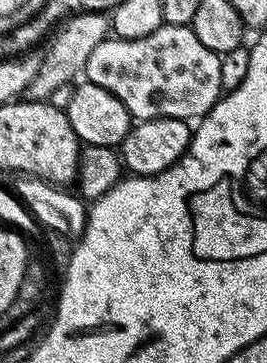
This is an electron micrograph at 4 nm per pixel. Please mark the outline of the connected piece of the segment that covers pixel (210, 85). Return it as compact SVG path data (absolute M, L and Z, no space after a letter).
M164 23L147 38L107 38L99 42L87 58L83 76L88 83L115 94L134 121L154 120L157 116L192 121L209 112L222 95L220 65L221 56L207 50L195 38L192 27Z

